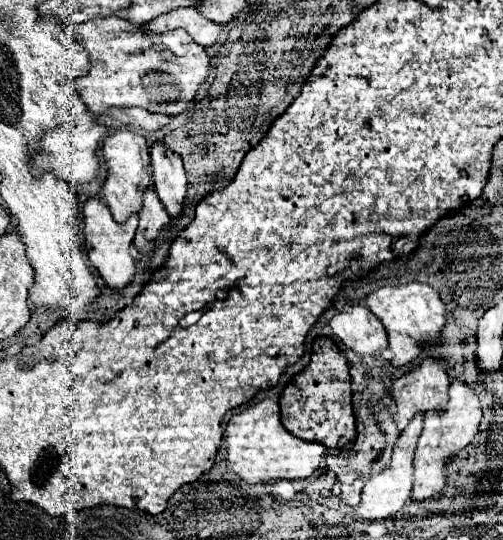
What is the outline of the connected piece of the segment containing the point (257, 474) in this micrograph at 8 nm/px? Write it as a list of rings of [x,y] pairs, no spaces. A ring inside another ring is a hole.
[[[263,400],[249,406],[239,416],[233,416],[225,430],[227,440],[227,460],[233,472],[247,484],[267,484],[273,480],[303,480],[309,478],[317,468],[327,448],[315,442],[303,442],[293,434],[287,434],[281,424],[279,404],[273,400]]]

